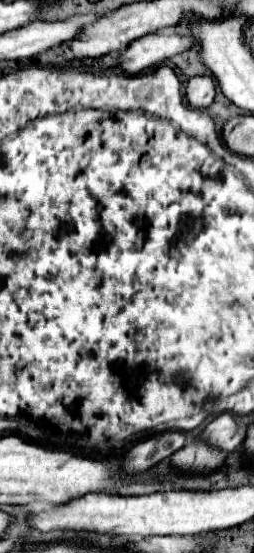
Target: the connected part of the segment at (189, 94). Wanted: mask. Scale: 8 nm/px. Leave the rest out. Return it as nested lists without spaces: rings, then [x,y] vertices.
[[[191,77],[185,87],[185,99],[195,109],[207,109],[215,97],[215,81],[211,77]]]

